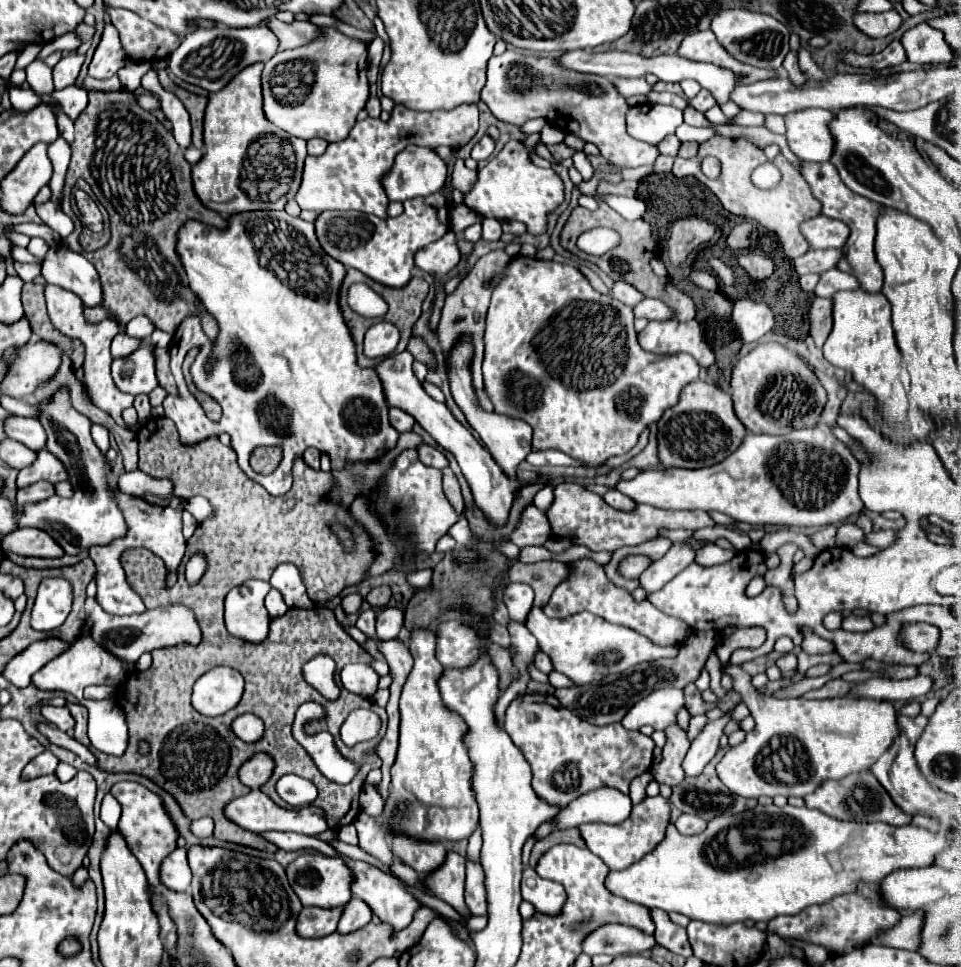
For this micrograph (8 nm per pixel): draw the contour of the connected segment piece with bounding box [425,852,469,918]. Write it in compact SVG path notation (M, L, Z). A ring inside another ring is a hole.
M449 852L447 862L435 870L435 874L429 874L425 878L425 888L443 902L451 904L457 912L469 918L469 912L465 910L465 900L463 900L463 888L465 888L465 858Z

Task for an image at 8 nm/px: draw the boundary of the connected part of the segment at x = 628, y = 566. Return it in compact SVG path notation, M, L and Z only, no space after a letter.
M633 554L633 556L625 556L619 562L619 572L623 578L638 579L649 566L651 566L651 558L649 556Z

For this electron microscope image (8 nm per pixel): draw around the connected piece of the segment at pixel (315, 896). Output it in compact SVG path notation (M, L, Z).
M301 854L287 868L287 880L295 894L299 896L303 906L319 906L319 908L341 908L351 900L349 894L349 868L341 862L341 858L329 858L323 854Z

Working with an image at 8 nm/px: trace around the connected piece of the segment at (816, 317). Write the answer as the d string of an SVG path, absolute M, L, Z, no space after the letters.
M815 298L809 308L809 334L821 348L831 332L831 298Z

